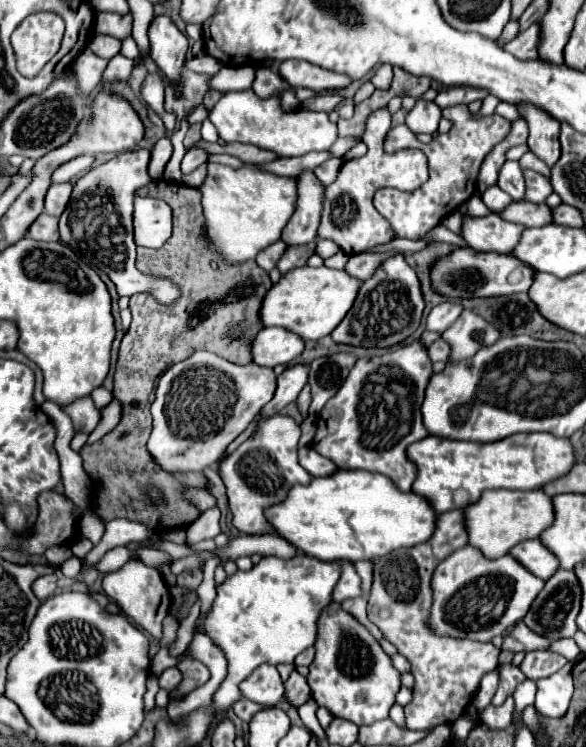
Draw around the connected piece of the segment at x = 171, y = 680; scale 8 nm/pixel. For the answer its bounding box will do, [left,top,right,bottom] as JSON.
[158,667,180,691]

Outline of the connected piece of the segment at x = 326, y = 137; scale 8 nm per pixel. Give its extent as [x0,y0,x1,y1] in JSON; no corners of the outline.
[210,89,338,157]

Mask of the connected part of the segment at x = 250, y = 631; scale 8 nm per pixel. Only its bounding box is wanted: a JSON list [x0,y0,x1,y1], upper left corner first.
[204,557,340,713]

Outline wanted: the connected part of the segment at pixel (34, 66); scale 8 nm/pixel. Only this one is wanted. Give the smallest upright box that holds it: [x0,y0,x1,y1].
[12,12,64,77]

